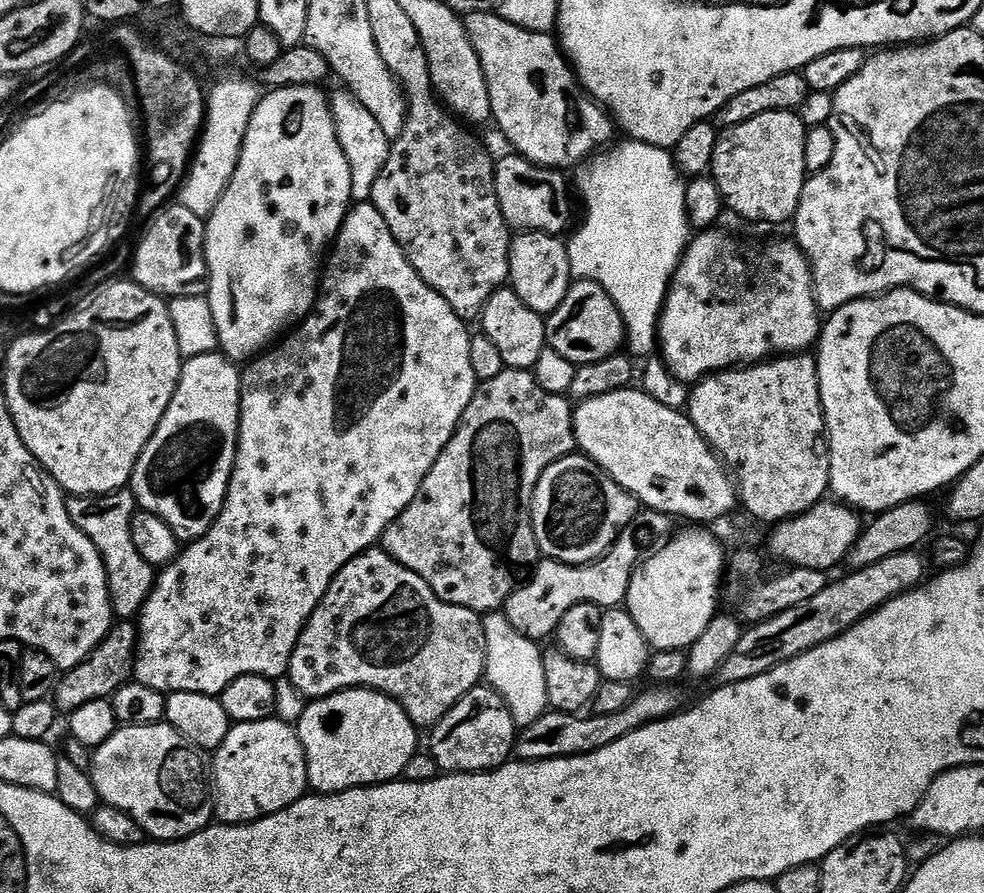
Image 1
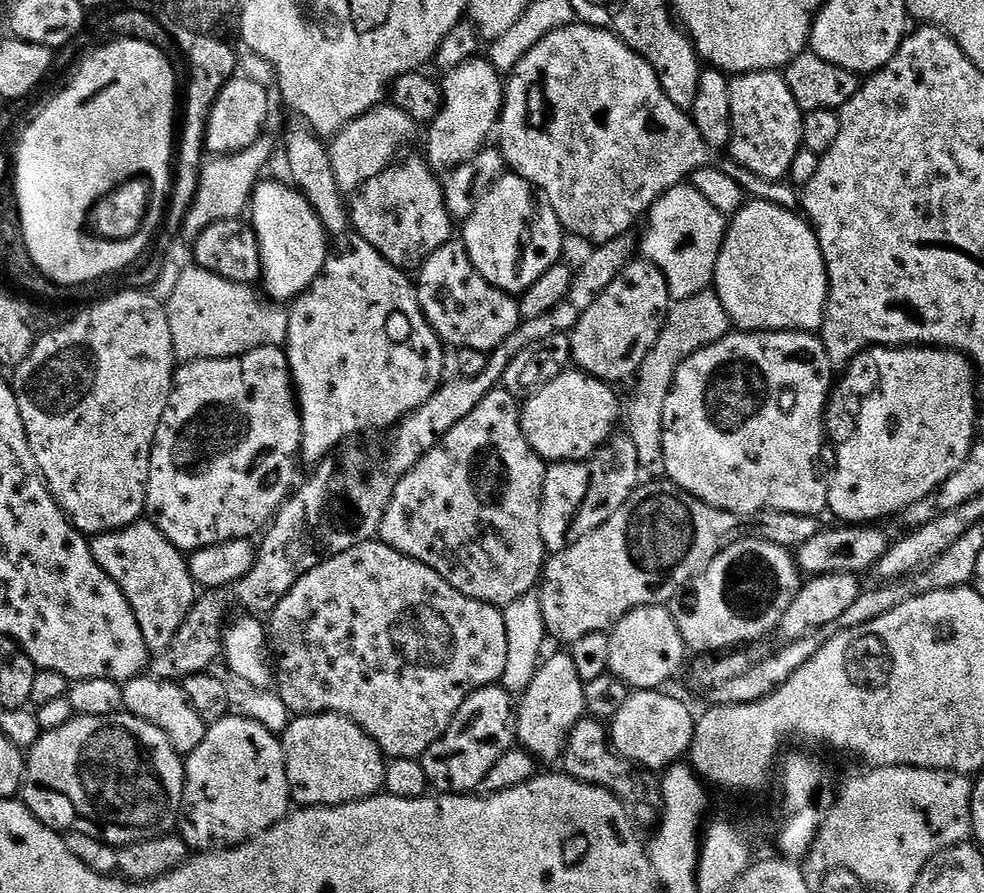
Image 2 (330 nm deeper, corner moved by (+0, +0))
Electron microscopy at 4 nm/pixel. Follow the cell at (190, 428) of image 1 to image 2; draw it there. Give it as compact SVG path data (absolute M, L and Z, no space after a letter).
M283 347L256 348L242 356L225 356L223 360L181 363L174 373L174 387L152 447L147 515L184 554L227 540L255 537L259 528L264 530L271 525L297 483L296 462L302 442L300 409Z

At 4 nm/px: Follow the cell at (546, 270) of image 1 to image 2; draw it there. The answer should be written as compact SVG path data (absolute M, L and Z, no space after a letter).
M505 174L483 193L484 201L472 212L472 217L464 224L462 243L468 250L468 257L480 273L495 288L503 292L517 294L532 288L556 263L564 252L566 229L560 223L558 214L539 195L533 192L528 181L515 174Z

